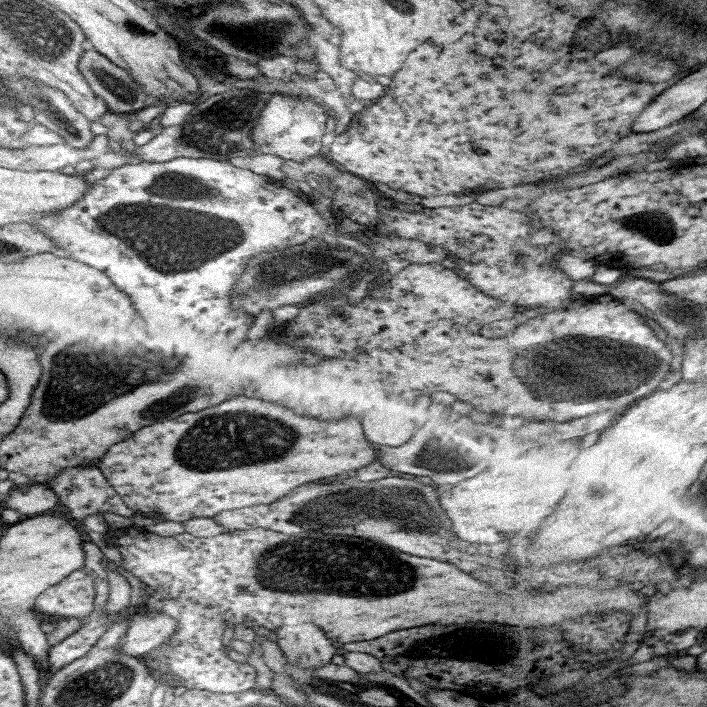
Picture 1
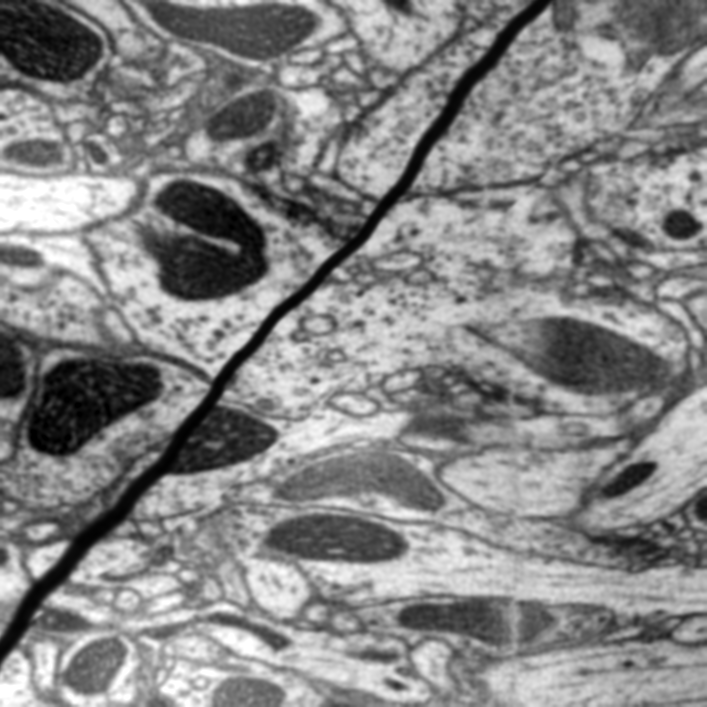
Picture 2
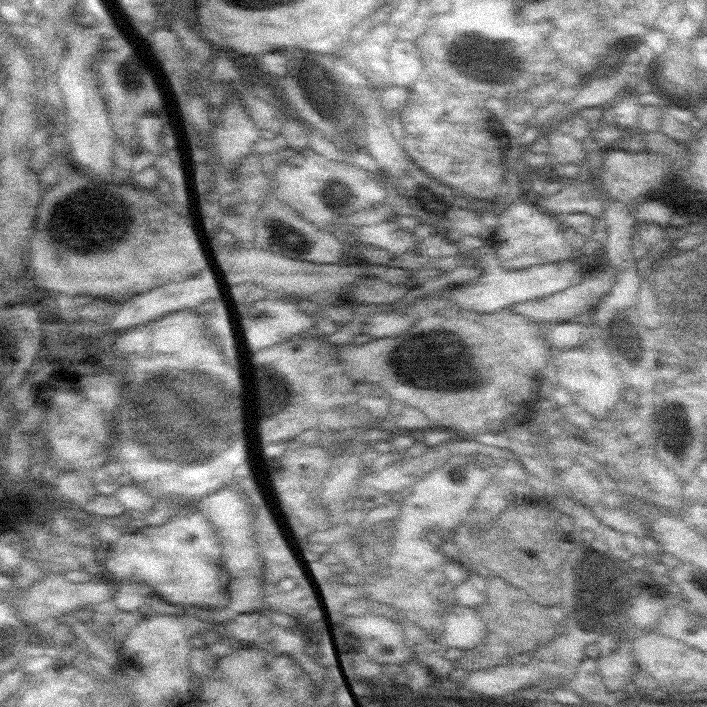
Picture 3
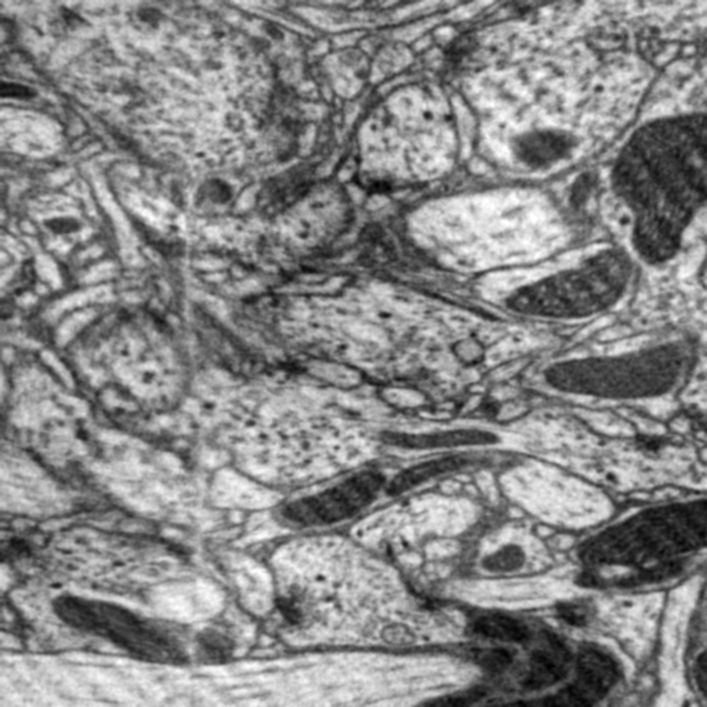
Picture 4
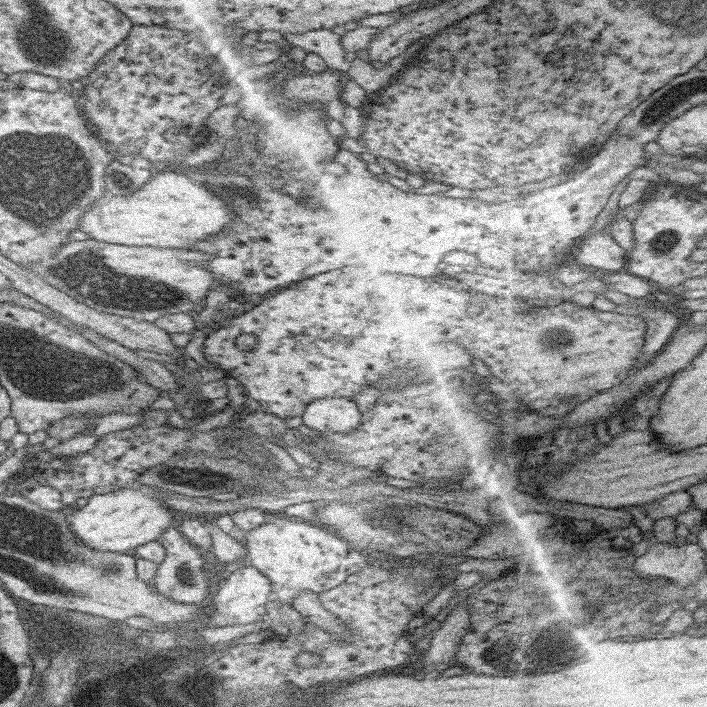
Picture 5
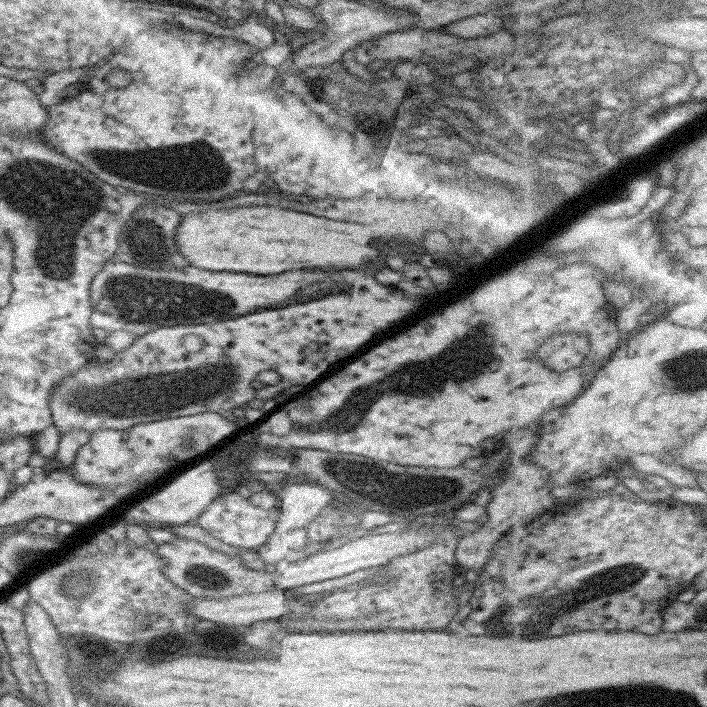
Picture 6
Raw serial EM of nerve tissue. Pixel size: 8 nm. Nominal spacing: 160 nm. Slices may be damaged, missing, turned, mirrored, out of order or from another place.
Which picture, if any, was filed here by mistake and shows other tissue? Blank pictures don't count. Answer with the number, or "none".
3

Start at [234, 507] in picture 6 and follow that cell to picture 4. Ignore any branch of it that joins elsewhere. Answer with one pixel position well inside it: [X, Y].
[407, 524]

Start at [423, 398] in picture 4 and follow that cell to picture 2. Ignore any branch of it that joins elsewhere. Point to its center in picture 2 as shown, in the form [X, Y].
[354, 403]

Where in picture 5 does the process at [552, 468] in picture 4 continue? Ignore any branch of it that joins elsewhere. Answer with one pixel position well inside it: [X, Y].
[118, 521]

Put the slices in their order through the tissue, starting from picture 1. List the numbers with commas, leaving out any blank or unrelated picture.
1, 2, 5, 4, 6

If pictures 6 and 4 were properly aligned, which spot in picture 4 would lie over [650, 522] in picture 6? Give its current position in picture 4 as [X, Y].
[40, 552]

